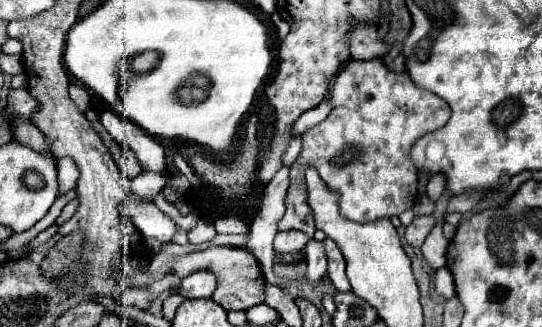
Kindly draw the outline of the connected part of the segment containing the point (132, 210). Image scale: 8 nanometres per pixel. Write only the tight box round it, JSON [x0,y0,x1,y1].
[121,193,179,241]

